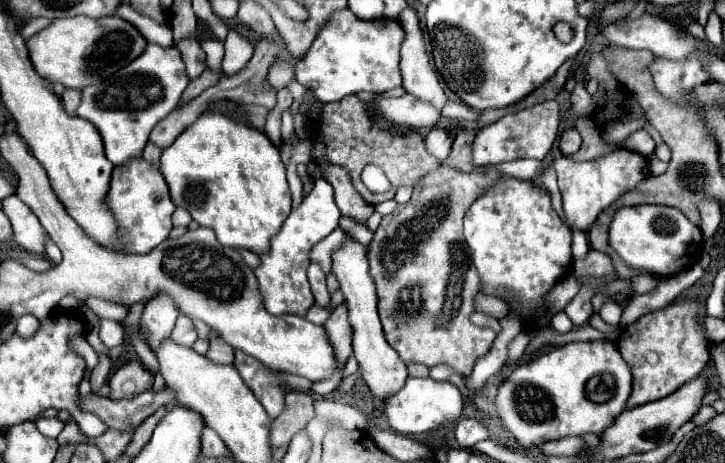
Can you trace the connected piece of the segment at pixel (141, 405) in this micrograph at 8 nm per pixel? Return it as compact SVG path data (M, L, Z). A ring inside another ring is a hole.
M163 385L163 391L145 391L133 399L119 399L111 401L107 397L97 397L97 395L87 395L81 397L81 407L85 411L91 411L103 419L103 423L109 429L123 431L129 427L137 429L149 415L153 415L161 405L175 407L177 397L175 391L171 391L167 385Z

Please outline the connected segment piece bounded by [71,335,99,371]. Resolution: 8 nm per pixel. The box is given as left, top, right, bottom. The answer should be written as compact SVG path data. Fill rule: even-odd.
M83 335L73 337L73 339L71 339L71 347L73 347L75 353L79 353L79 355L87 361L87 369L89 369L89 371L93 371L93 369L97 367L99 355L93 351L93 347L87 343L87 339L85 339Z

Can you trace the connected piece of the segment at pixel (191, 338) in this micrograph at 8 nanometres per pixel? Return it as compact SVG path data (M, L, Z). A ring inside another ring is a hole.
M179 315L177 323L175 323L175 329L171 333L171 339L177 343L177 345L183 345L183 347L191 347L195 341L197 341L197 331L193 327L193 321Z

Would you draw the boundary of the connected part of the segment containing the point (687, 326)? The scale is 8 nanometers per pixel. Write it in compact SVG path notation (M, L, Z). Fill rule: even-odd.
M681 299L643 315L639 321L623 327L615 345L617 349L621 345L619 353L633 373L633 391L627 409L671 395L695 379L709 361L709 339L699 329L699 303L695 299Z

